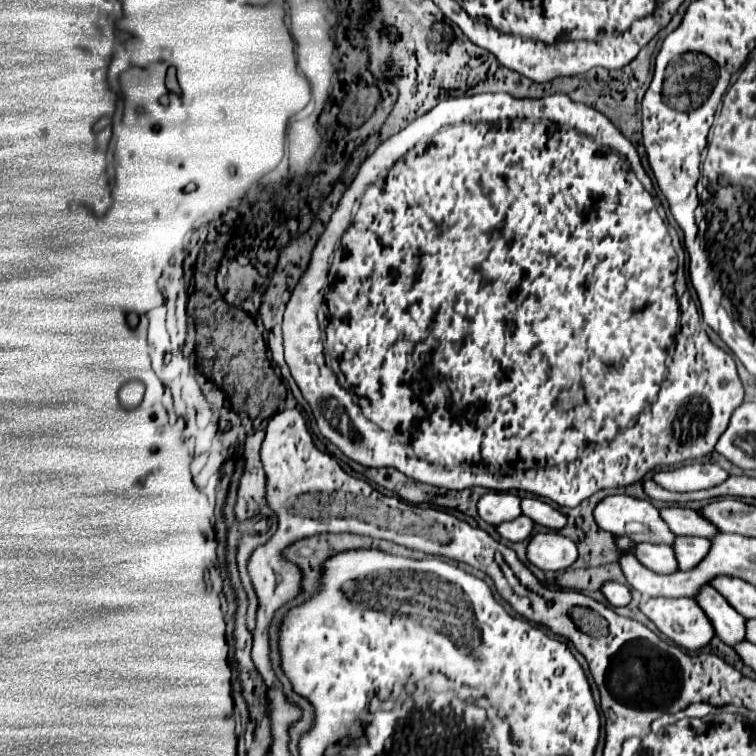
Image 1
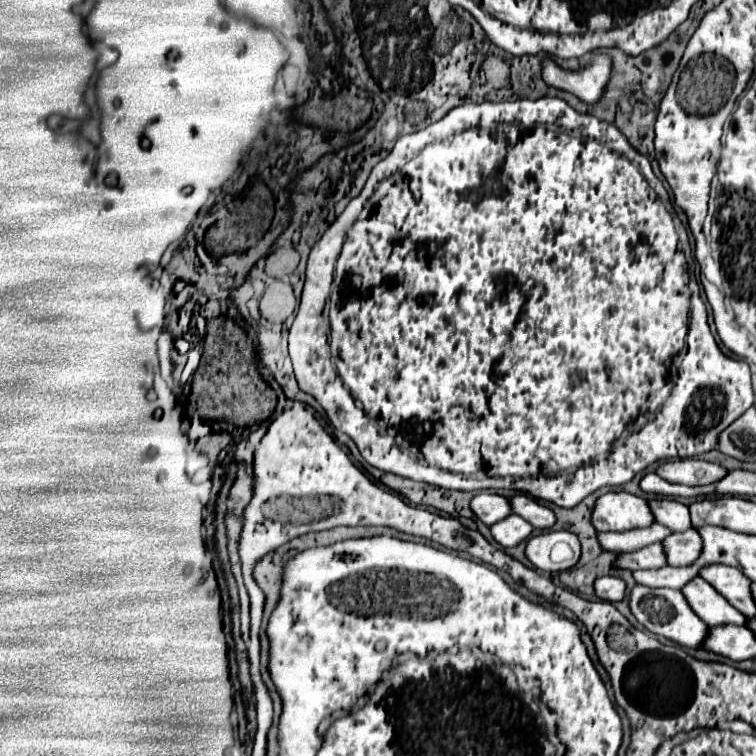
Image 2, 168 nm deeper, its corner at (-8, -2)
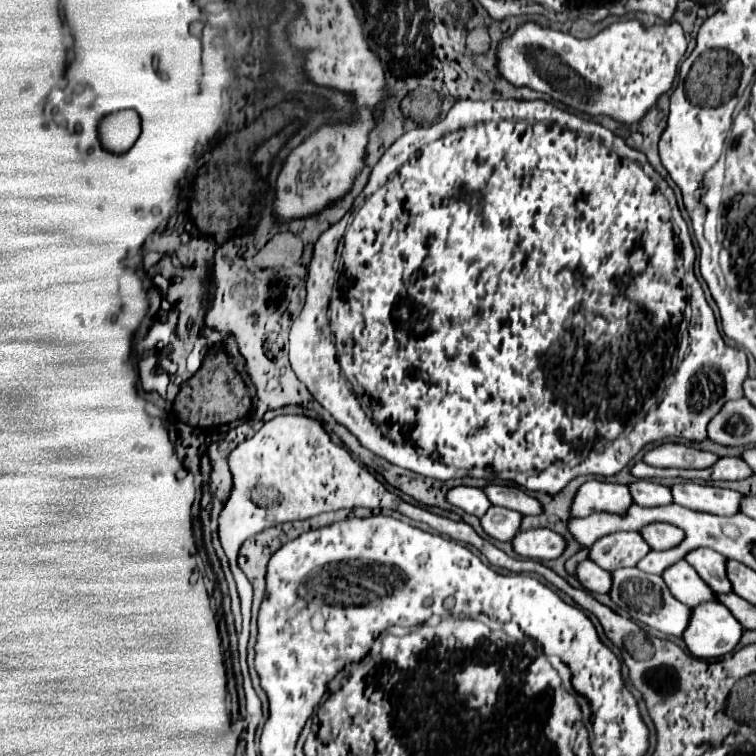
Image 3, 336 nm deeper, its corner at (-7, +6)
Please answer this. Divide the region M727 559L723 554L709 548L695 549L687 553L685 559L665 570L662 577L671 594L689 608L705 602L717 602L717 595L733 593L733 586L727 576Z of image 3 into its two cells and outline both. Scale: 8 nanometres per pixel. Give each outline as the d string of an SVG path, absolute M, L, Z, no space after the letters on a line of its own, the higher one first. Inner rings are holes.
M699 548L687 553L684 560L719 595L733 593L733 586L727 576L727 559L715 550Z
M684 559L662 574L671 594L689 608L703 605L705 602L717 602L714 590L701 579L695 568Z

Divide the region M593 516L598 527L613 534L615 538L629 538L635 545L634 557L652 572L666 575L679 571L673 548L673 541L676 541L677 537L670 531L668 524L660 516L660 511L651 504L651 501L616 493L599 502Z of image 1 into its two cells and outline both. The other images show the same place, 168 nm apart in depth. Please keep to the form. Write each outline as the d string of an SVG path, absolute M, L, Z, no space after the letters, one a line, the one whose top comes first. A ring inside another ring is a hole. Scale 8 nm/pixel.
M616 493L599 502L594 509L593 516L596 524L602 530L613 534L615 538L629 538L634 545L650 543L673 546L673 541L676 541L677 538L660 516L660 511L646 499L640 500L626 494Z
M643 543L635 545L634 557L652 572L666 575L679 571L673 546Z

